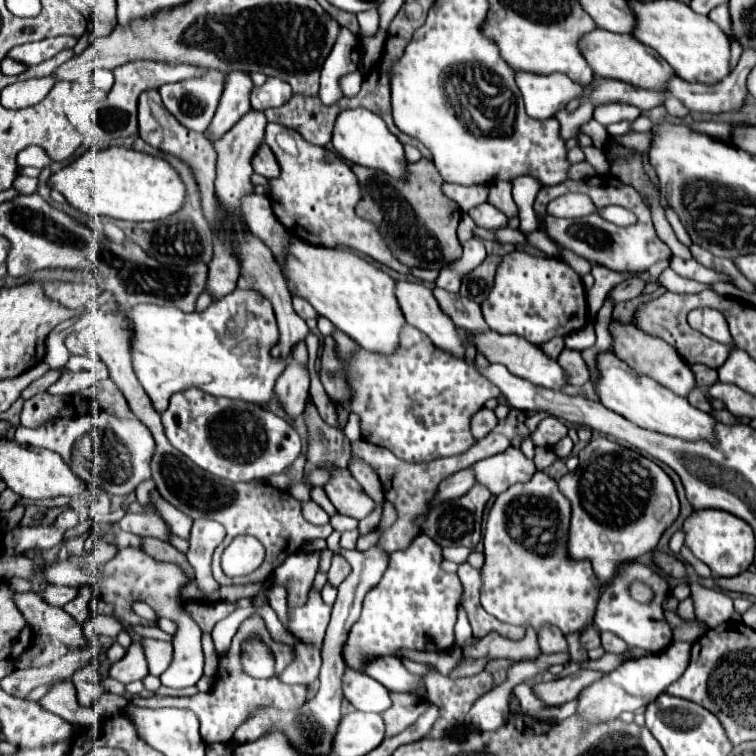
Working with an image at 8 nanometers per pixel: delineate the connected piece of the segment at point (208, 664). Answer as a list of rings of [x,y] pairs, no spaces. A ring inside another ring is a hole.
[[[210,633],[202,635],[202,649],[204,649],[204,675],[212,677],[216,673],[216,665],[218,665],[218,653],[214,649],[212,637]]]

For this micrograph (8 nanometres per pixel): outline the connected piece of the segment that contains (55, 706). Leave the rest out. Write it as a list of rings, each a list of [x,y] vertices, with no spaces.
[[[62,681],[50,687],[50,691],[38,701],[44,709],[50,713],[60,715],[72,725],[84,725],[84,727],[98,727],[102,719],[94,713],[92,707],[80,707],[76,701],[76,691],[72,681]]]

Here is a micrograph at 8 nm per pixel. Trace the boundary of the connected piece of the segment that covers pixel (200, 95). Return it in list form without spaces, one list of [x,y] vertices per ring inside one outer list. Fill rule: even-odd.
[[[206,71],[202,77],[168,83],[160,87],[164,107],[188,129],[204,133],[222,97],[226,77],[220,71]]]

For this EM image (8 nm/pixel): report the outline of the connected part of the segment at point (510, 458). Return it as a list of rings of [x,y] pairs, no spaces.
[[[508,447],[504,453],[472,465],[476,481],[486,485],[492,495],[500,495],[514,483],[524,483],[536,473],[536,465],[520,449]]]

